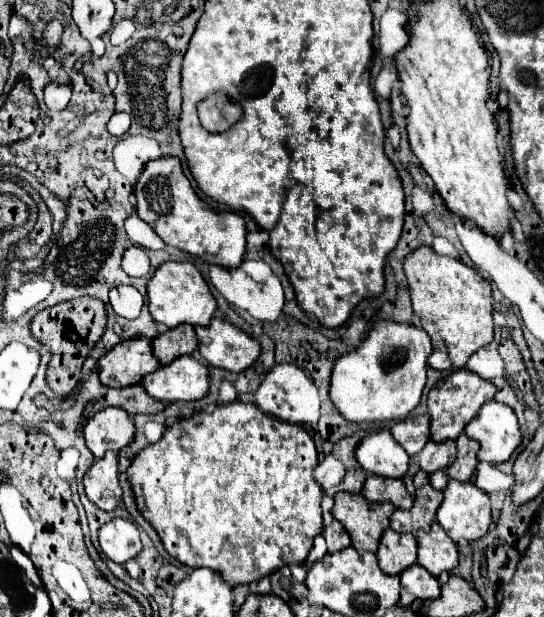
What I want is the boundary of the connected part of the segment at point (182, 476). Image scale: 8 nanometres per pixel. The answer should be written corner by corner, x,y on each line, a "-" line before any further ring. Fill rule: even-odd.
235,400
231,404
219,404
213,412
198,412
188,418
181,418
173,426
165,428
159,442
149,444
149,448
145,448
143,452
139,452
135,456
135,460
127,468
127,478
133,486
133,492
135,492
137,506
141,510
141,514
159,532
167,552
171,556
175,556
179,562
183,562
191,568
205,566
205,568
219,570
221,576
233,586
233,584
249,584
253,580
269,576
269,574
273,574
275,570
279,570
287,564
305,562
305,558
307,558
307,554
313,546
313,538
317,534
321,534
321,530
323,530
323,518
321,518
323,490
313,478
313,472
315,472
317,464
319,464
319,458
317,458
315,442
311,440
311,436
301,426
295,426
295,424
291,426
289,422
279,422
275,416
269,416
269,414
261,412
257,408
257,404
253,404
253,402

